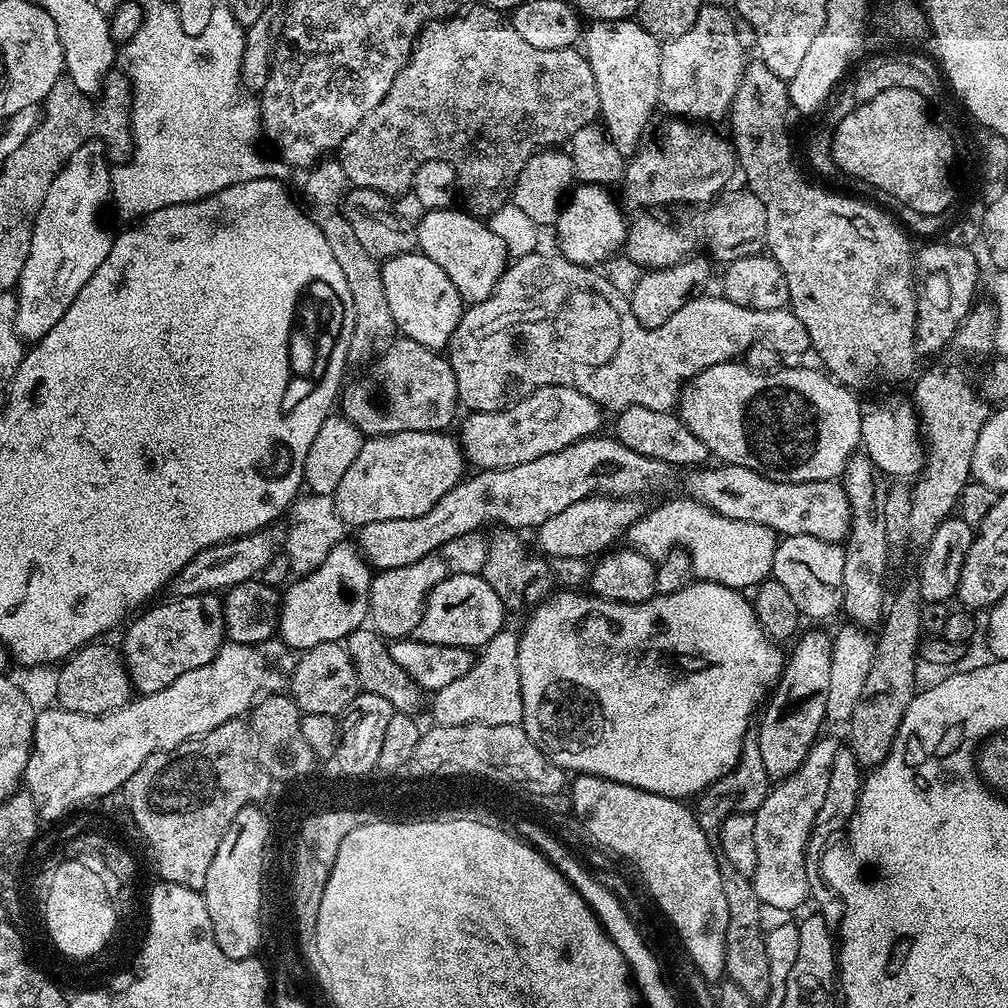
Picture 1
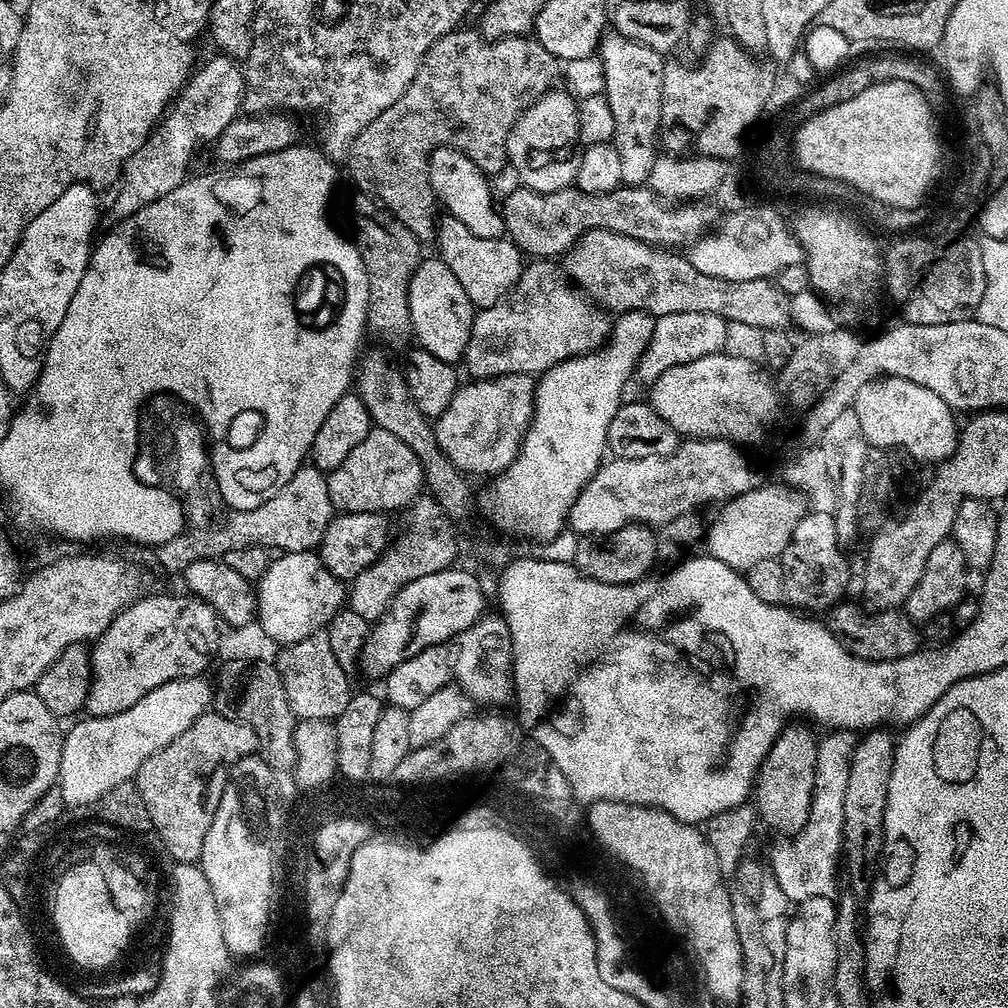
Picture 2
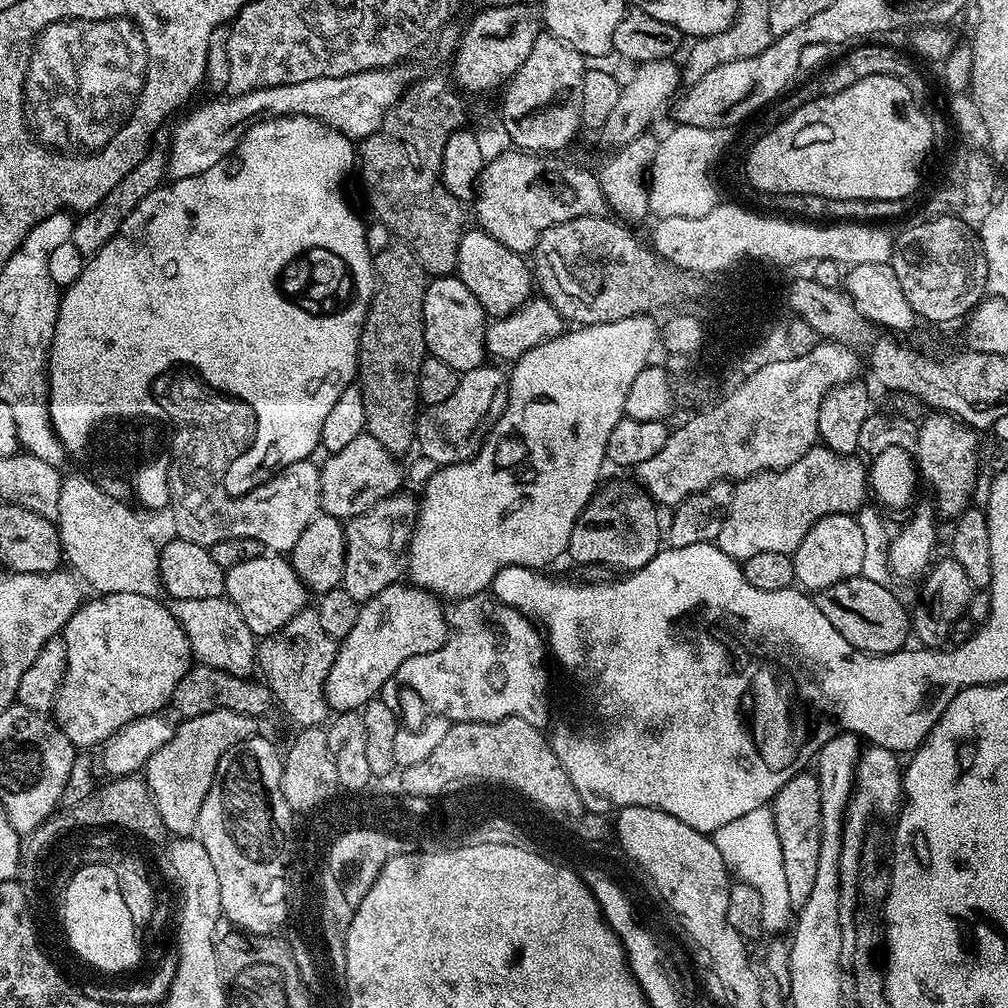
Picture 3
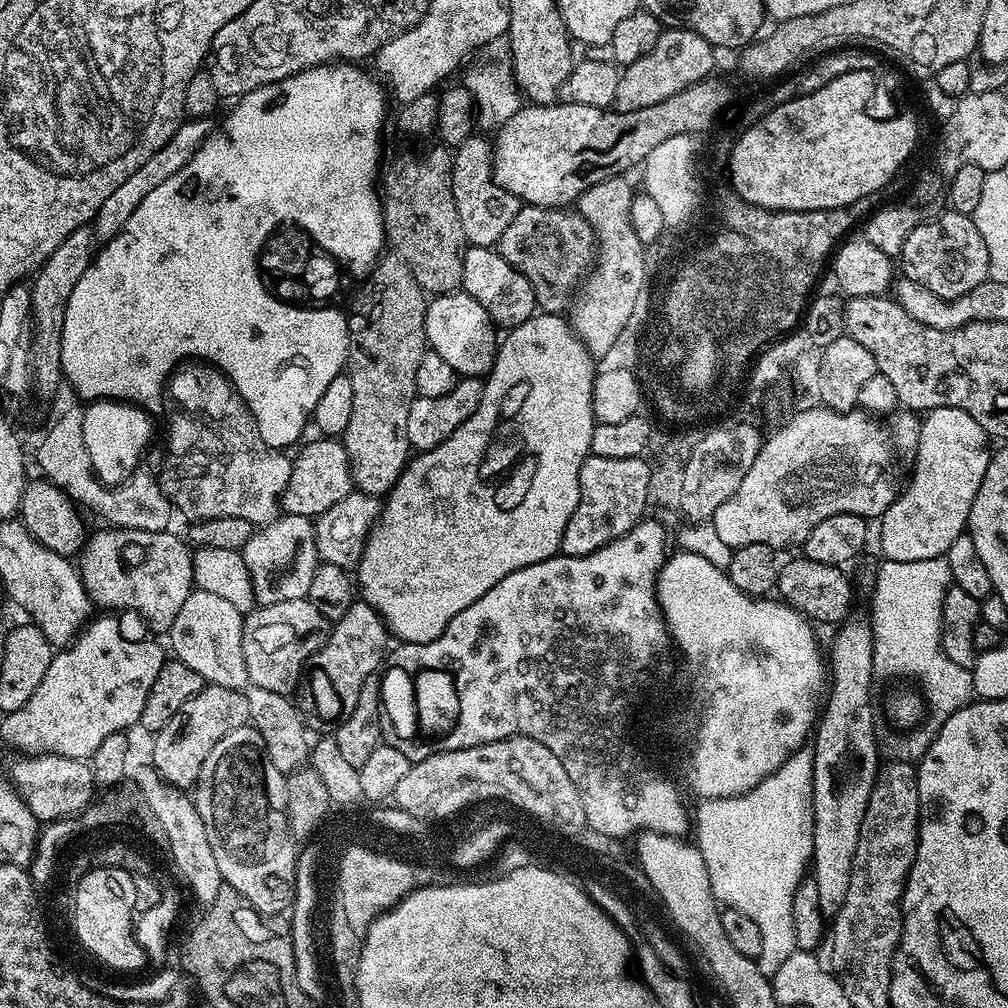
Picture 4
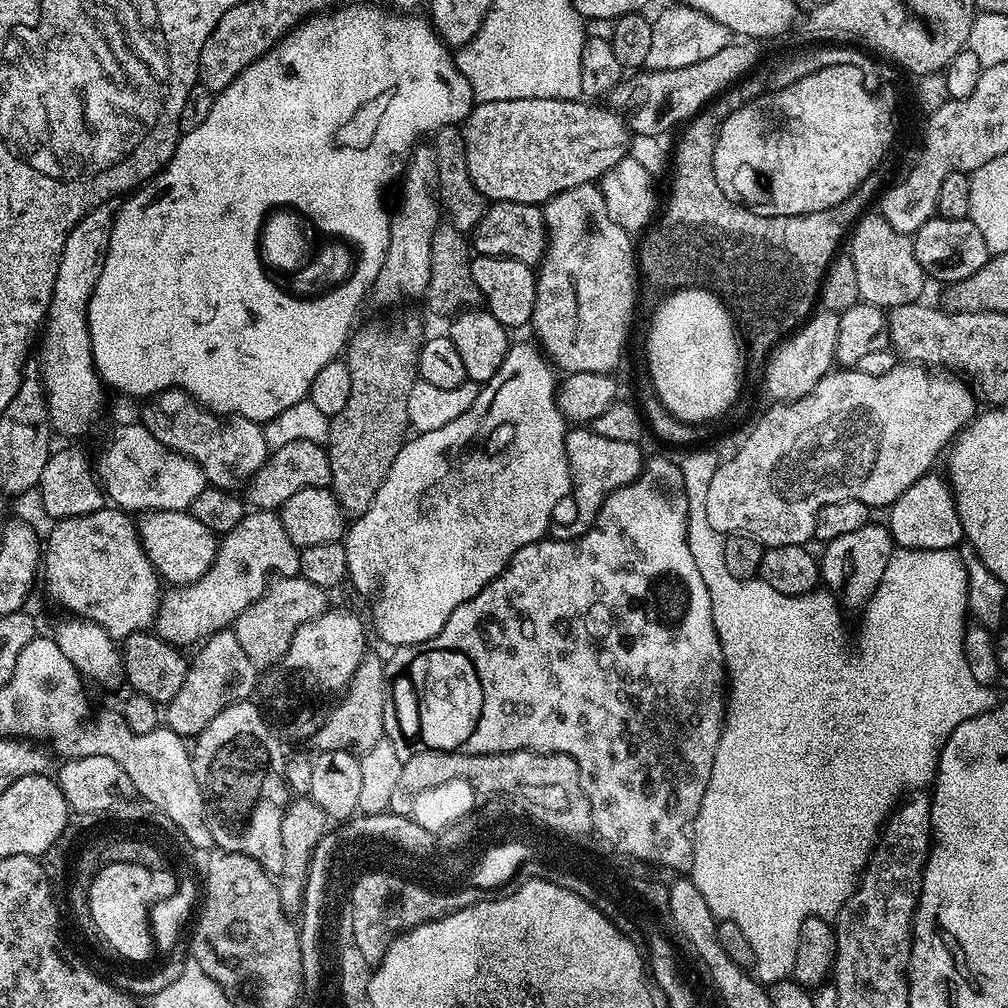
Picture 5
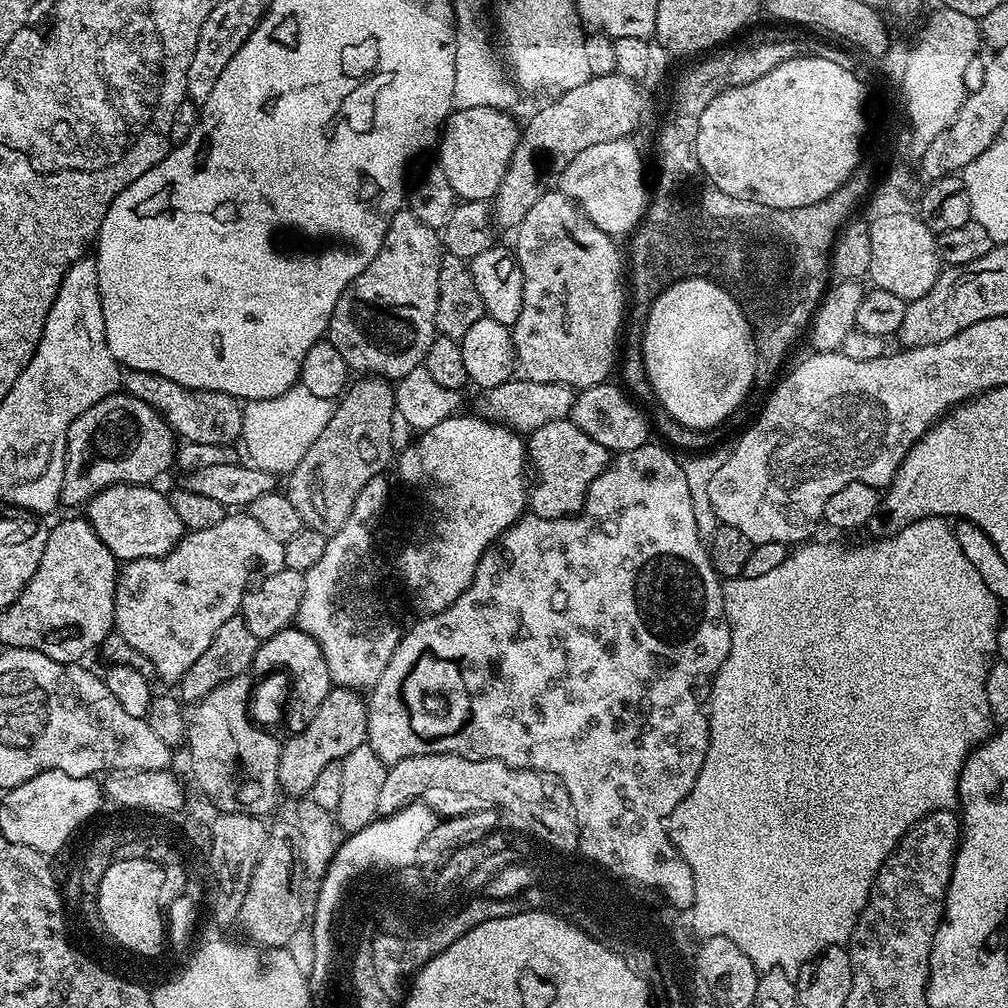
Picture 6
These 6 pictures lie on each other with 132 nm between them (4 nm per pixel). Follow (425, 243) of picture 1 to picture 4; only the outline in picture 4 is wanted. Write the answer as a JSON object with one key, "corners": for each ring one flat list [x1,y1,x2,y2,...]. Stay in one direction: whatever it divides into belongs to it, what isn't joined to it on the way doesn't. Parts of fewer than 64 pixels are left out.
{"corners":[[469,247,465,254,462,273,462,290,492,319,492,323,501,329,517,328,522,322,537,315,534,286,517,268,510,266,506,258,496,248]]}

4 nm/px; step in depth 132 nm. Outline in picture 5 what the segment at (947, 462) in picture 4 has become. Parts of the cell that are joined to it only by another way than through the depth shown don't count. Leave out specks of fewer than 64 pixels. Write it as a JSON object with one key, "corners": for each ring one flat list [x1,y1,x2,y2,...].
{"corners":[[936,474,923,476,890,506,888,527,895,543,910,549,953,549,963,541,964,527,957,514,951,487]]}

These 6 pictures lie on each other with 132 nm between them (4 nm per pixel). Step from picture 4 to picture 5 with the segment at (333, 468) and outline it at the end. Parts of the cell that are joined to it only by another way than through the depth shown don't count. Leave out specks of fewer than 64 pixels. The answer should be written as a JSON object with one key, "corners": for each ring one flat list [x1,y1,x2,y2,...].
{"corners":[[305,440,286,442,286,446,271,449,268,460,255,474,247,477,242,496,253,509,279,510,290,498,294,498,294,494,298,494,298,490,328,488,331,482,328,454,321,445]]}

